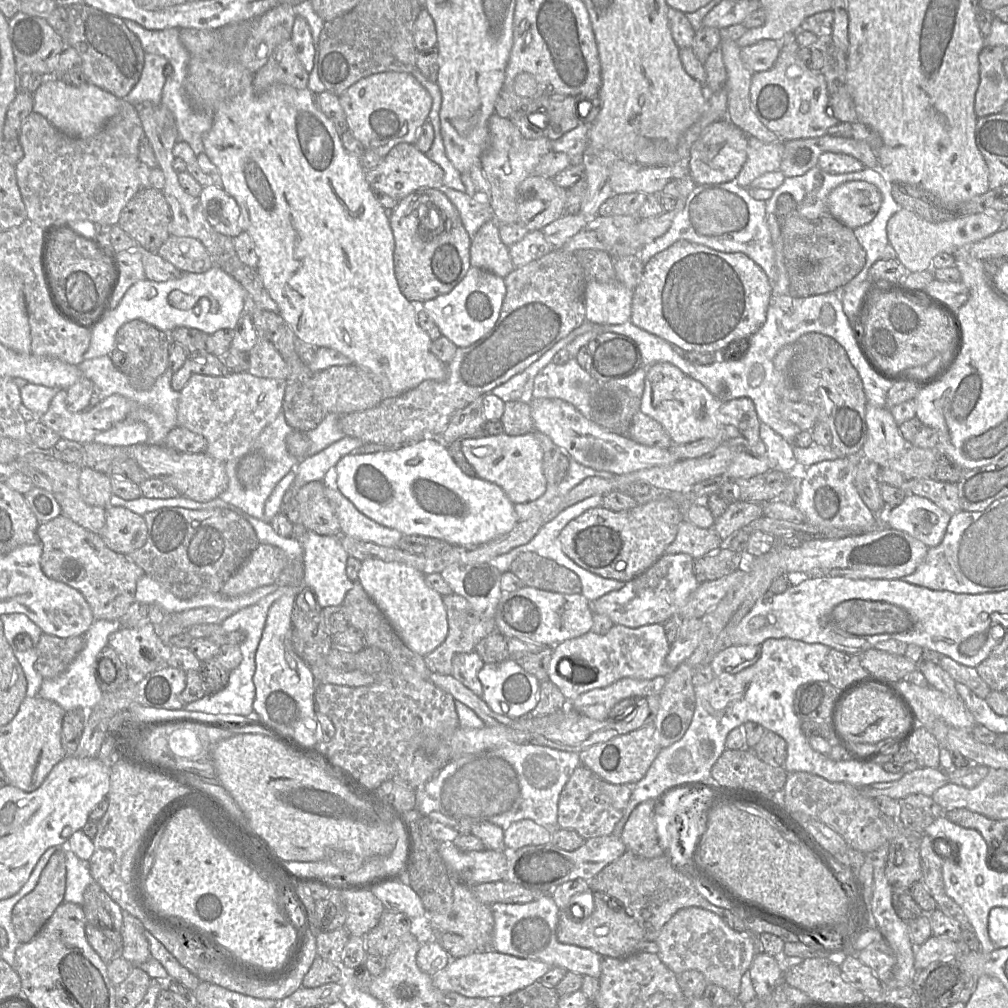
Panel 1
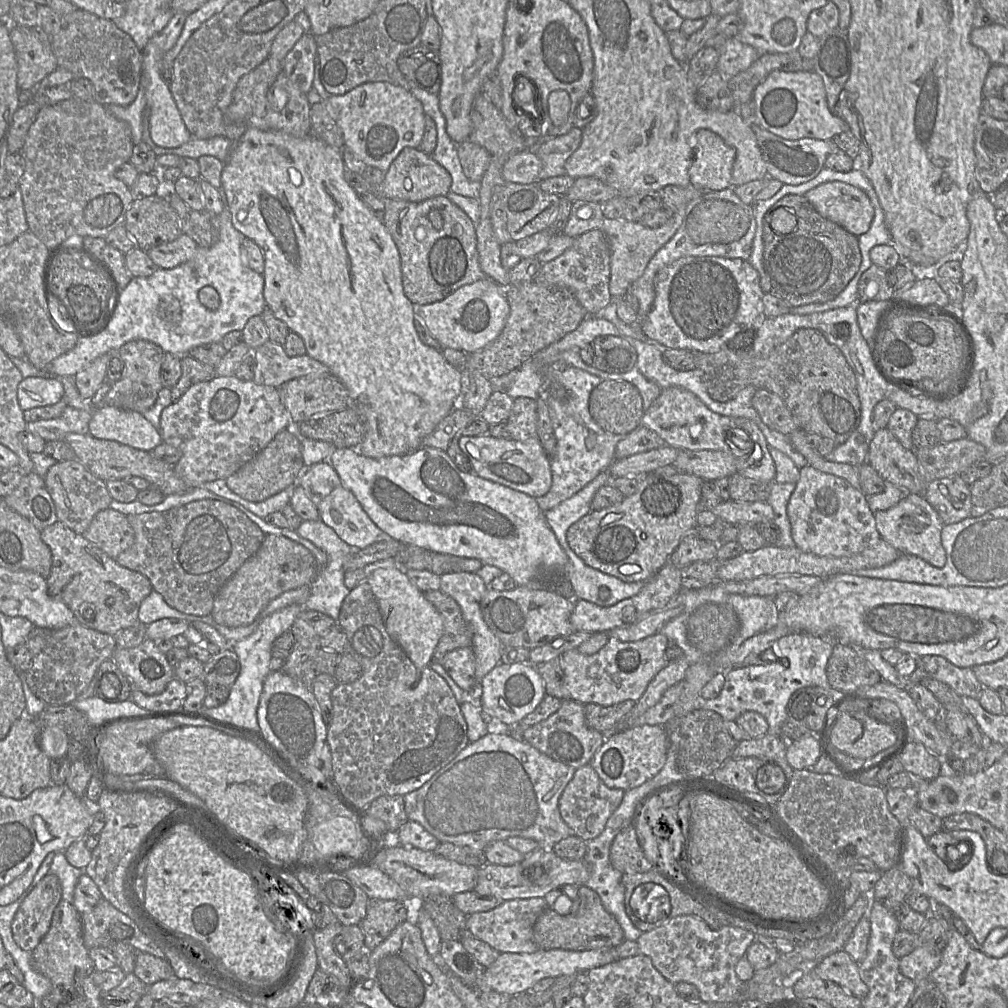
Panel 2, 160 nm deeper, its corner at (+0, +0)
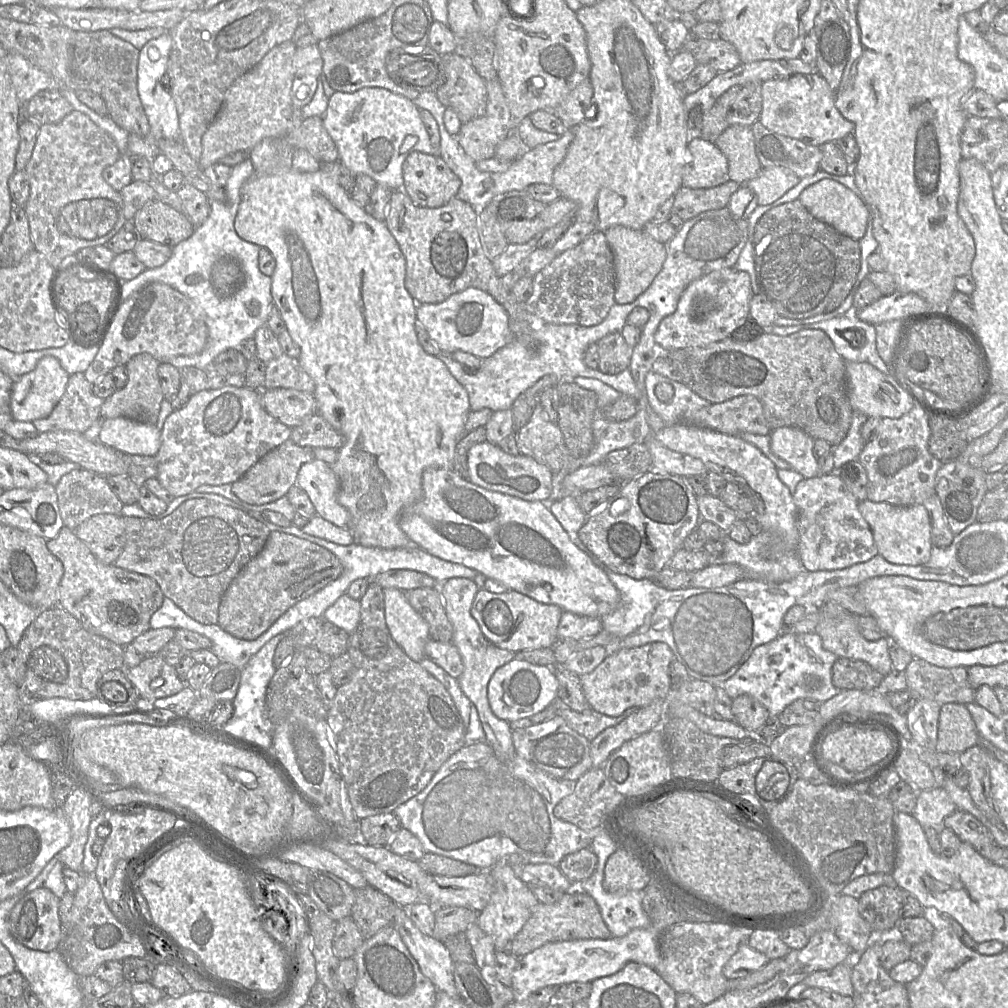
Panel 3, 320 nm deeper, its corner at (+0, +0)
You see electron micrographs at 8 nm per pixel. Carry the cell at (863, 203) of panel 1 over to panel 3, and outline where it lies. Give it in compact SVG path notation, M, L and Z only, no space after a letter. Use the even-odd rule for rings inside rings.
M823 179L808 186L798 200L816 219L859 241L866 232L868 210L856 194L839 182Z

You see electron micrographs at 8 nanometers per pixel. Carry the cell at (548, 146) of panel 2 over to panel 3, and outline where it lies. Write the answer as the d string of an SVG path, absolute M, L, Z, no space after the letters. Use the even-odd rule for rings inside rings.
M420 92L413 102L418 109L429 111L436 120L440 134L437 154L461 181L456 197L469 203L476 210L486 207L495 196L505 192L526 190L535 183L552 185L554 170L565 158L567 149L574 139L574 130L567 130L557 140L530 149L524 156L513 161L505 172L483 172L475 166L475 161L465 154L456 136L451 136L447 132L443 124L446 107L438 100L435 92Z

